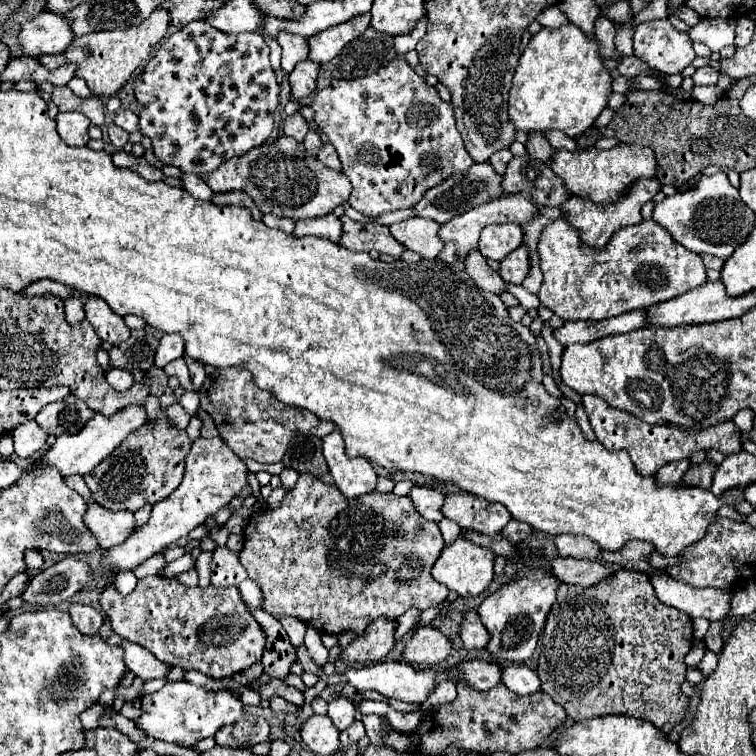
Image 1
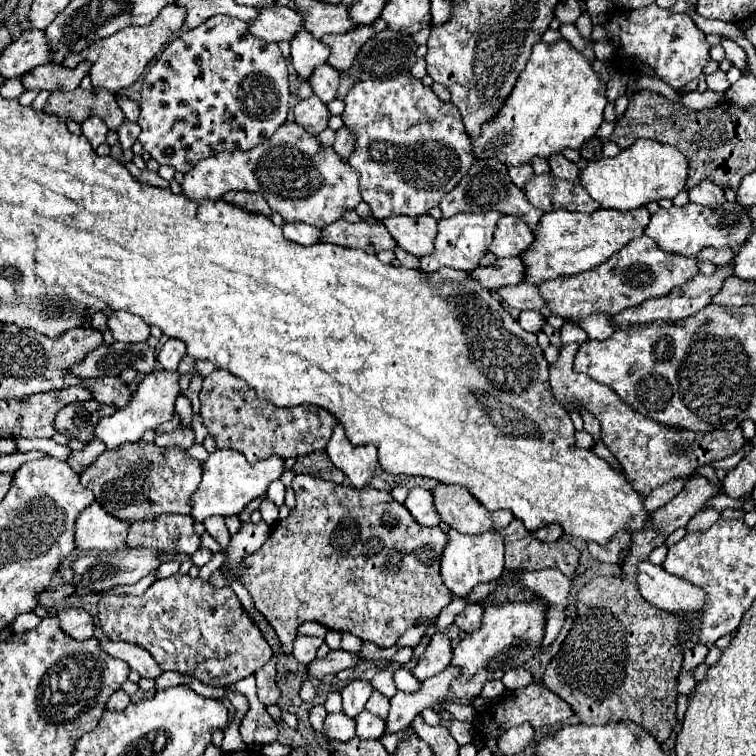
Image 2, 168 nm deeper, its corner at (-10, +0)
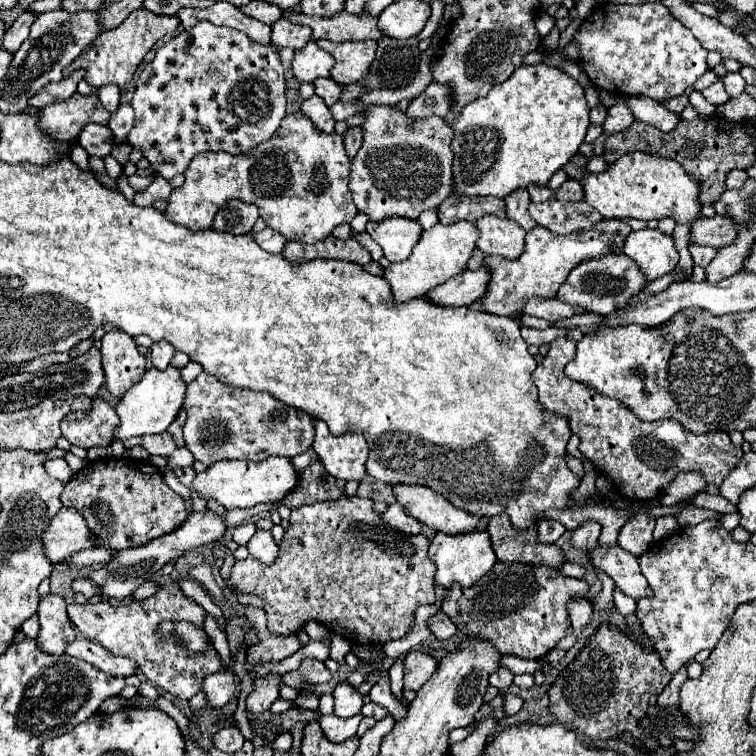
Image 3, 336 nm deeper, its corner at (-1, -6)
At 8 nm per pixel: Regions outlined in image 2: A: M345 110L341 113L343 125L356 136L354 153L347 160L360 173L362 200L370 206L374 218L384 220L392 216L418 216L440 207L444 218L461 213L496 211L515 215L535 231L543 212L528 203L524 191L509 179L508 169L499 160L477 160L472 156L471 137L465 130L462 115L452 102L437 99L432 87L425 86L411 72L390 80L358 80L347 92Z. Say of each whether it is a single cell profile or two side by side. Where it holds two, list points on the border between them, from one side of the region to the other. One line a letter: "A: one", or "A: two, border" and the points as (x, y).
A: two, border (475, 162), (439, 202), (439, 205)

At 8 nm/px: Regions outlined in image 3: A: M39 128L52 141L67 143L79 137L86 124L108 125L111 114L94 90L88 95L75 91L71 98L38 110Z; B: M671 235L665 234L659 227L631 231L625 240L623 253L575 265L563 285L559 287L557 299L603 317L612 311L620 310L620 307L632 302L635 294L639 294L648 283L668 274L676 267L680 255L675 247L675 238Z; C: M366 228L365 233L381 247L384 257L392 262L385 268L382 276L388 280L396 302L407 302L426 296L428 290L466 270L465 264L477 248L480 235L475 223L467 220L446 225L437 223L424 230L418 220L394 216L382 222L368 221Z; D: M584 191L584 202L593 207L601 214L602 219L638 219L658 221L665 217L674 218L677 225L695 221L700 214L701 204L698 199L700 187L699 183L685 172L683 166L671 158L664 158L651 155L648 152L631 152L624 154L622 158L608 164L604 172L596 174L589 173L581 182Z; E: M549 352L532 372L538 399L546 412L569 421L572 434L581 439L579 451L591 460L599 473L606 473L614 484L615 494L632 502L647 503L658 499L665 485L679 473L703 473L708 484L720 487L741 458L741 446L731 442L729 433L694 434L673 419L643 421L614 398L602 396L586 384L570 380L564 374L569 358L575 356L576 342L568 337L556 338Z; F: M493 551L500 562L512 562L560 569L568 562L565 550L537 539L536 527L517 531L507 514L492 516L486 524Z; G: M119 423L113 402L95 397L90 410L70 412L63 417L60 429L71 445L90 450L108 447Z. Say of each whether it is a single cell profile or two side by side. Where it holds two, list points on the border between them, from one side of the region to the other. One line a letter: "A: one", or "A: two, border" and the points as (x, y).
A: one
B: two, border (623, 253), (635, 262), (639, 271), (648, 282)
C: two, border (424, 230), (412, 247), (409, 255), (402, 261), (392, 263)
D: one
E: one
F: one
G: one

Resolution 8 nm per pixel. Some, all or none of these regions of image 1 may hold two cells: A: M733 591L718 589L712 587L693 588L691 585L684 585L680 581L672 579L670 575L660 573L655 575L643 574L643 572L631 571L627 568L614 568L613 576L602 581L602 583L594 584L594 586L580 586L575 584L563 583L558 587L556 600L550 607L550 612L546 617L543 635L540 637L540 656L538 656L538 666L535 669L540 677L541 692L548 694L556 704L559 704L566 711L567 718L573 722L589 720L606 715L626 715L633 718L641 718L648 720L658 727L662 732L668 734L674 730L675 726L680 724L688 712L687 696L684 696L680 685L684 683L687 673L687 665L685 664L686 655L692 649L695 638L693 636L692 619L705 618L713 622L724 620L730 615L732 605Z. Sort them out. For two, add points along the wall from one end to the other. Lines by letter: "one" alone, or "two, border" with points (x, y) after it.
A: two, border (650, 575), (649, 581), (655, 595), (664, 603), (680, 609), (693, 618)

